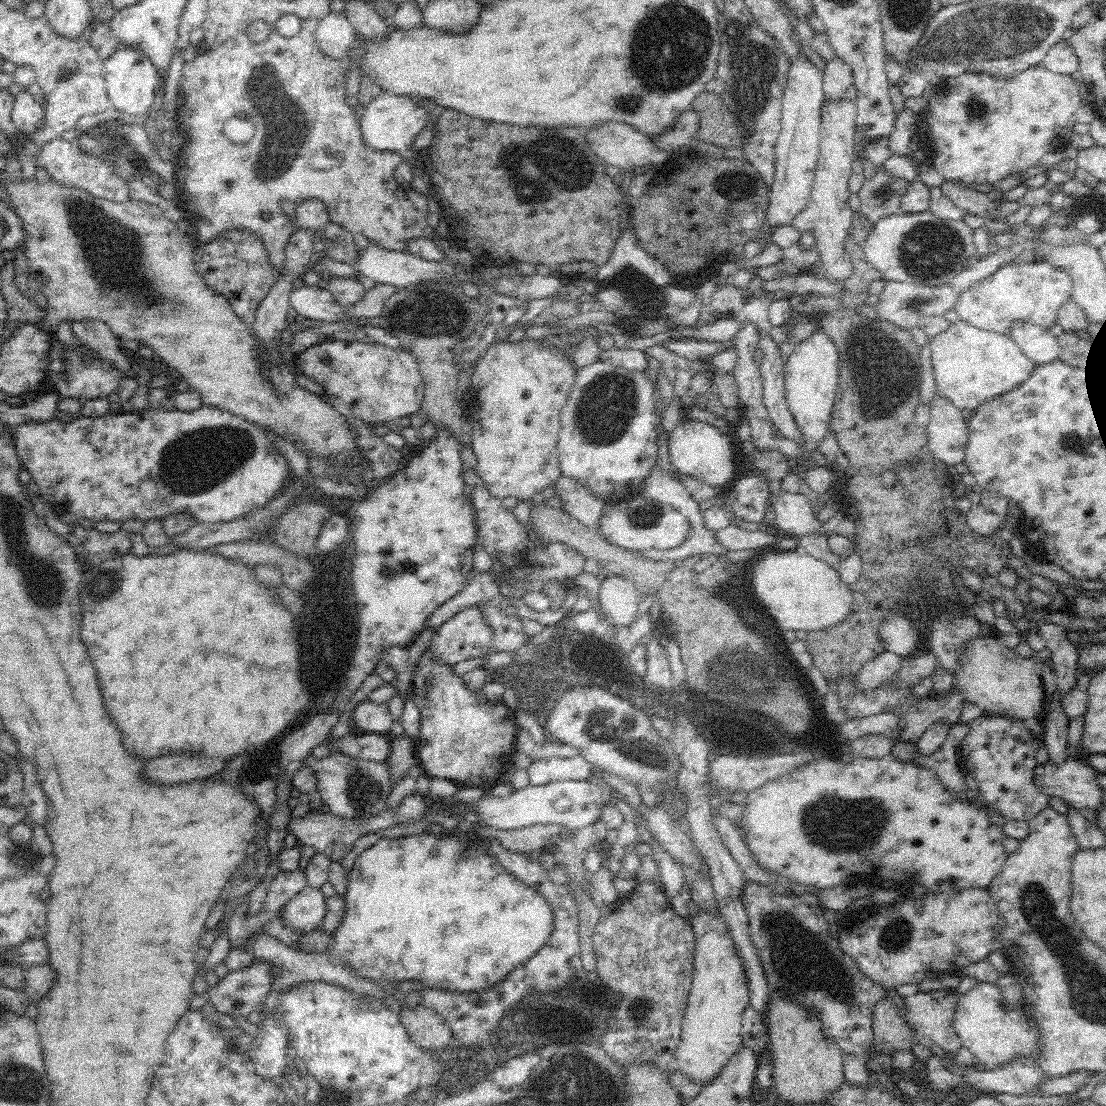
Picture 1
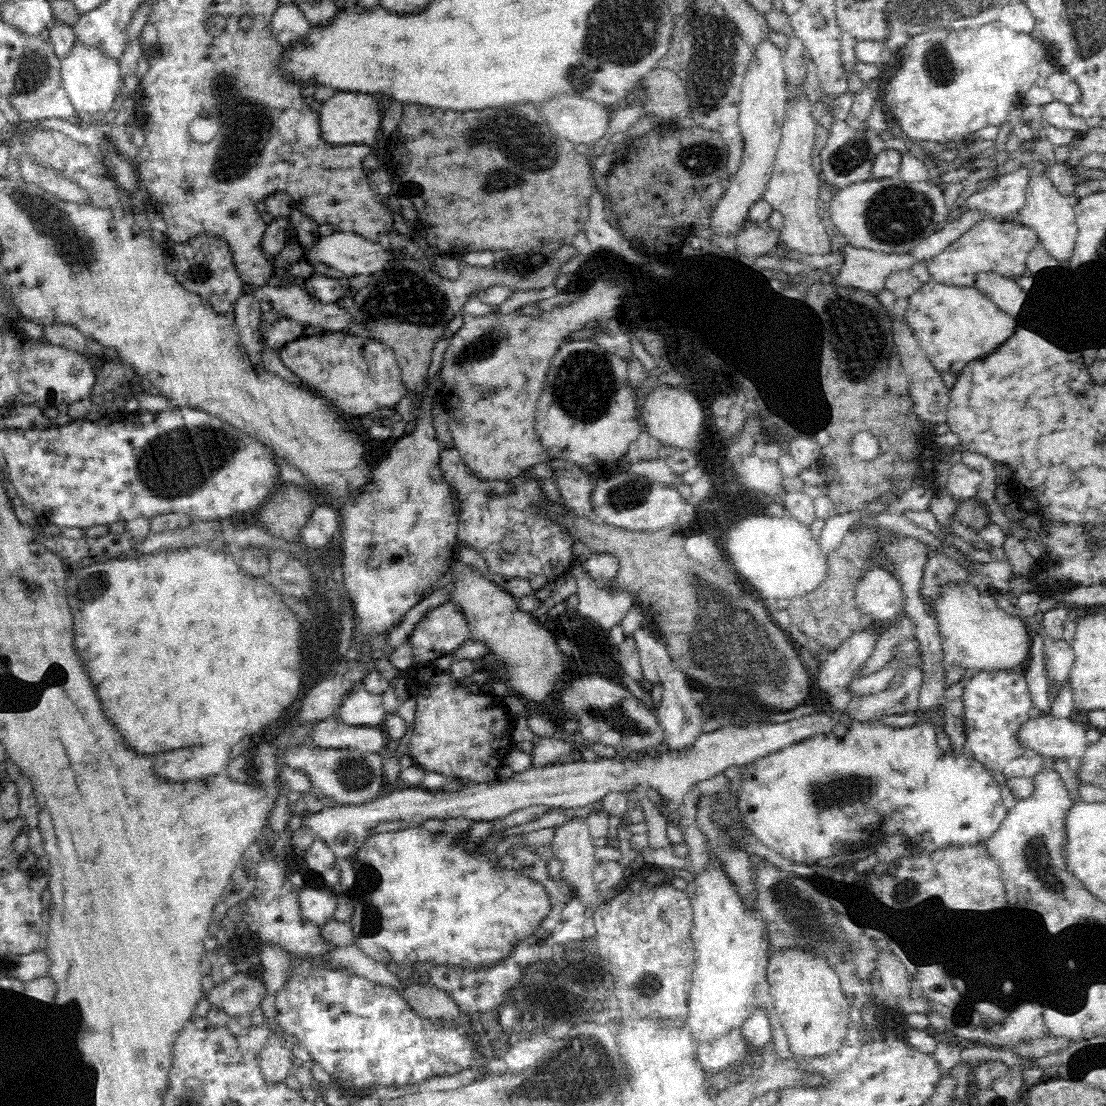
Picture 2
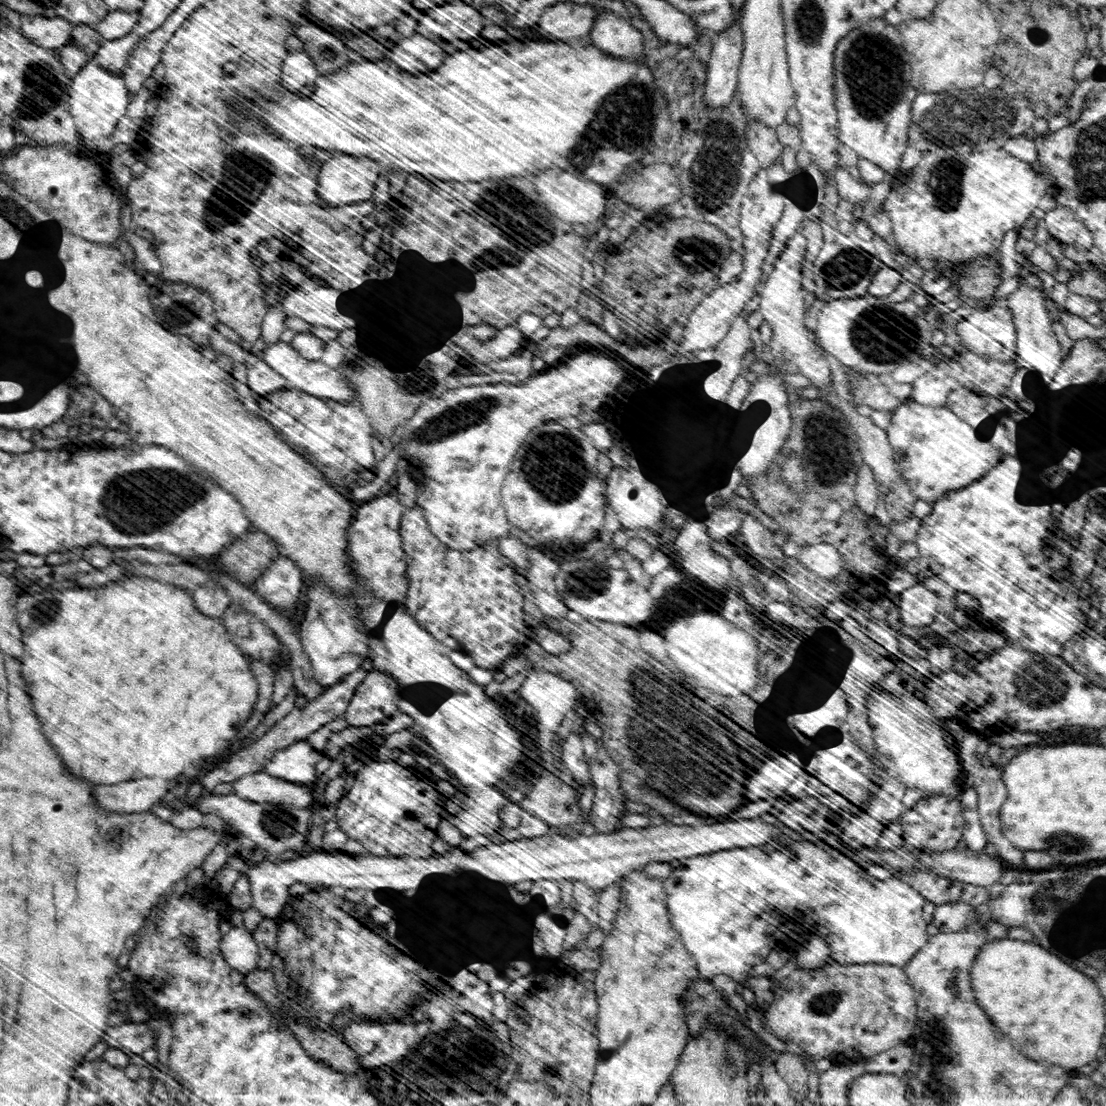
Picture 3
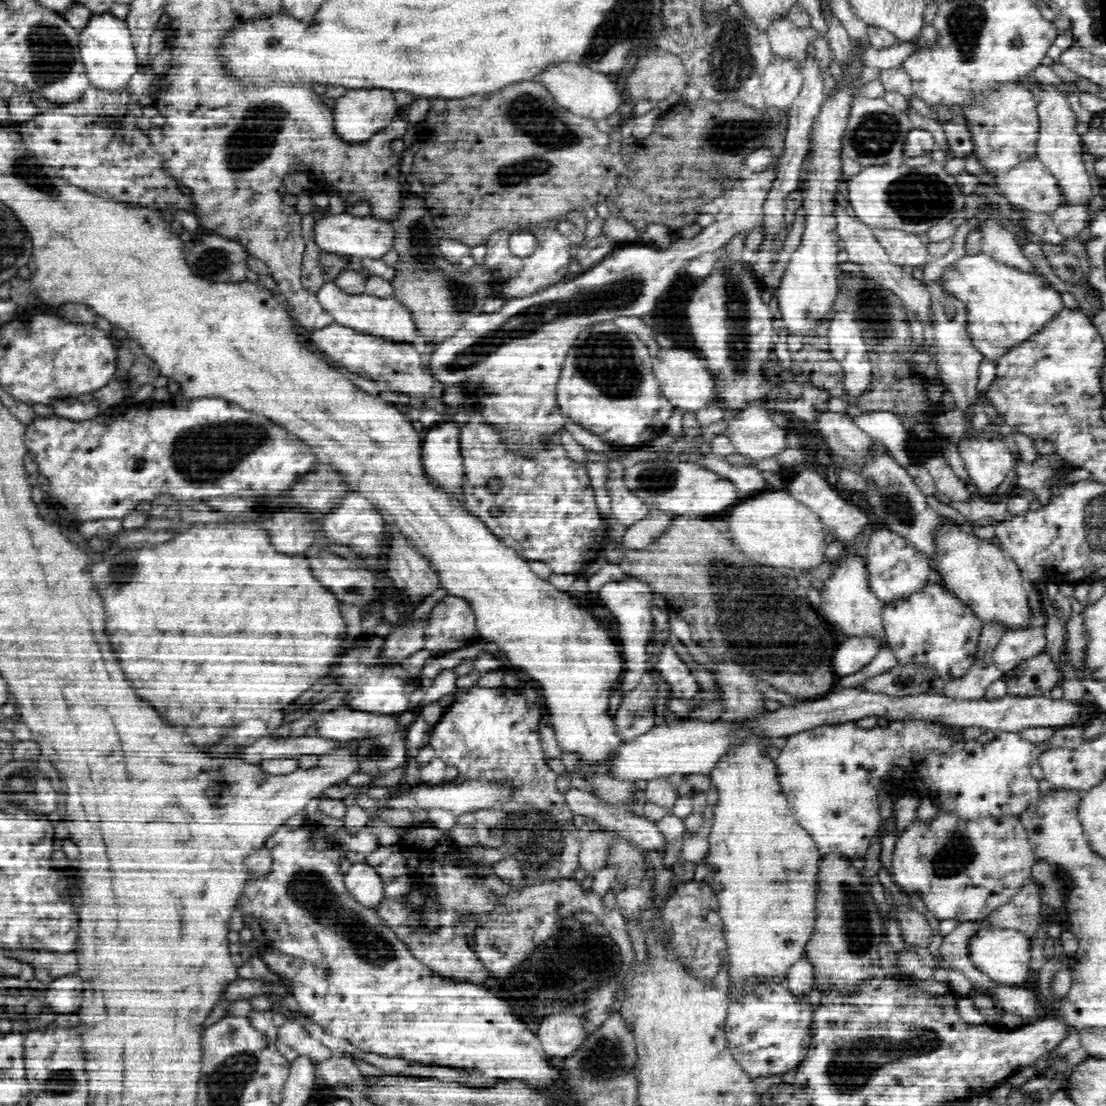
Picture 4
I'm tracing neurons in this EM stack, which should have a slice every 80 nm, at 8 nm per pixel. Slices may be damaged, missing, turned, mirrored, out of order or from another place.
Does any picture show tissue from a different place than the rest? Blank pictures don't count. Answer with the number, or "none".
none

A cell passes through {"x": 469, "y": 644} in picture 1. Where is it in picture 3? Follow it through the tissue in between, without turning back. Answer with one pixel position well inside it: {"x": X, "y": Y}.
{"x": 377, "y": 698}

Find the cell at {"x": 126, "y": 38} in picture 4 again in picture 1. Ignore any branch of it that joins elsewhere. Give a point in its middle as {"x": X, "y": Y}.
{"x": 131, "y": 81}

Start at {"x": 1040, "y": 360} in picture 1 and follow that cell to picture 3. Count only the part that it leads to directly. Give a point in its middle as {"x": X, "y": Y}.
{"x": 965, "y": 405}

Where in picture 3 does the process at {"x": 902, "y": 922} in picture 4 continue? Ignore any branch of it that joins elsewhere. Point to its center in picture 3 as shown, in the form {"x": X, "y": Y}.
{"x": 792, "y": 1071}

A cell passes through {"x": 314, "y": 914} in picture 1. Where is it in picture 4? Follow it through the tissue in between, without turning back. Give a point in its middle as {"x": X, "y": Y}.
{"x": 361, "y": 879}

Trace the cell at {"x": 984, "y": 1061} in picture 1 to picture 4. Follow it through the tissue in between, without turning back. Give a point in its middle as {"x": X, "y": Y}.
{"x": 1004, "y": 955}

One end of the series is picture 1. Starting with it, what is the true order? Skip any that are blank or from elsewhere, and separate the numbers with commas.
1, 2, 3, 4

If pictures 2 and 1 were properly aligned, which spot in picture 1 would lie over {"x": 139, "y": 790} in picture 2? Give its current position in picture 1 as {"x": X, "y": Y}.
{"x": 142, "y": 786}

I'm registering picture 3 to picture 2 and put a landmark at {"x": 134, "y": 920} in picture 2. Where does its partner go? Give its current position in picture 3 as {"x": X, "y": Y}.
{"x": 47, "y": 950}

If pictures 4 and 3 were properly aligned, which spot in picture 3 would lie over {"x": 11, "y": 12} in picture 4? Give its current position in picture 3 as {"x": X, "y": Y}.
{"x": 6, "y": 39}

